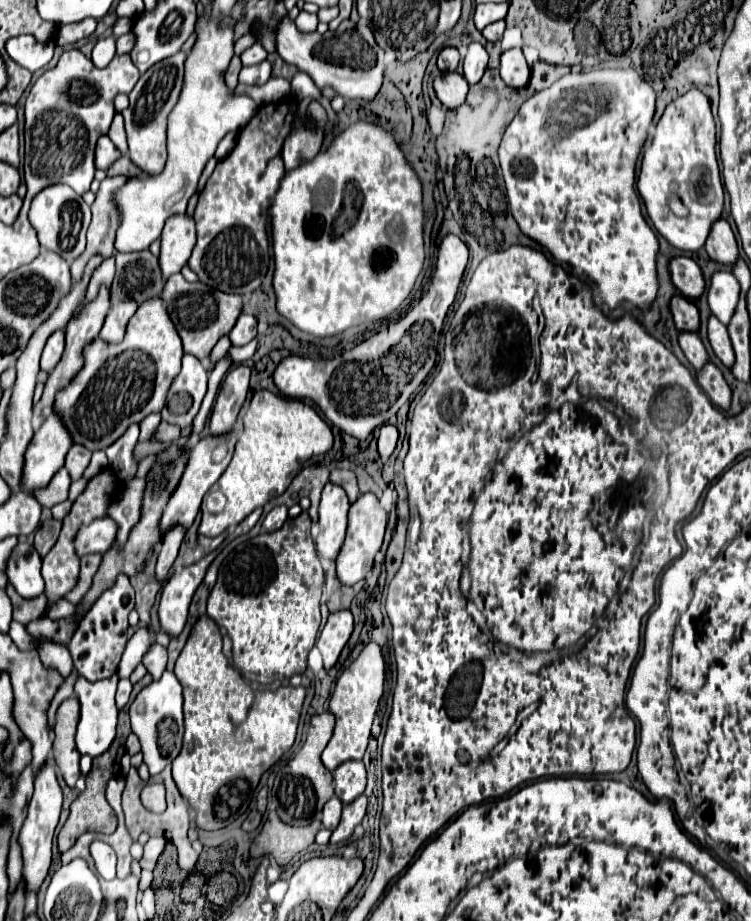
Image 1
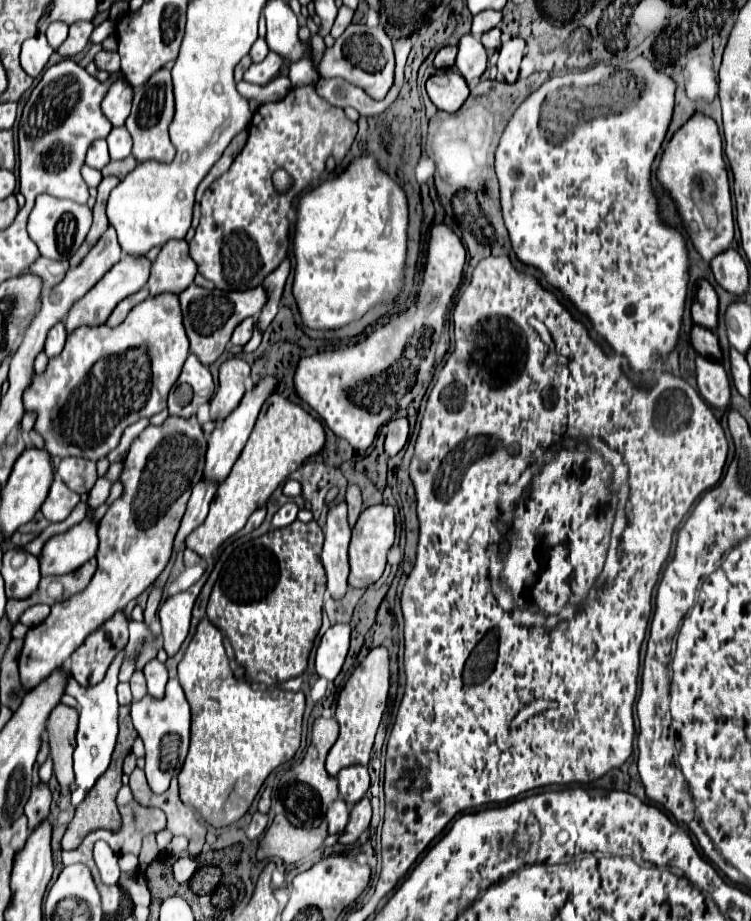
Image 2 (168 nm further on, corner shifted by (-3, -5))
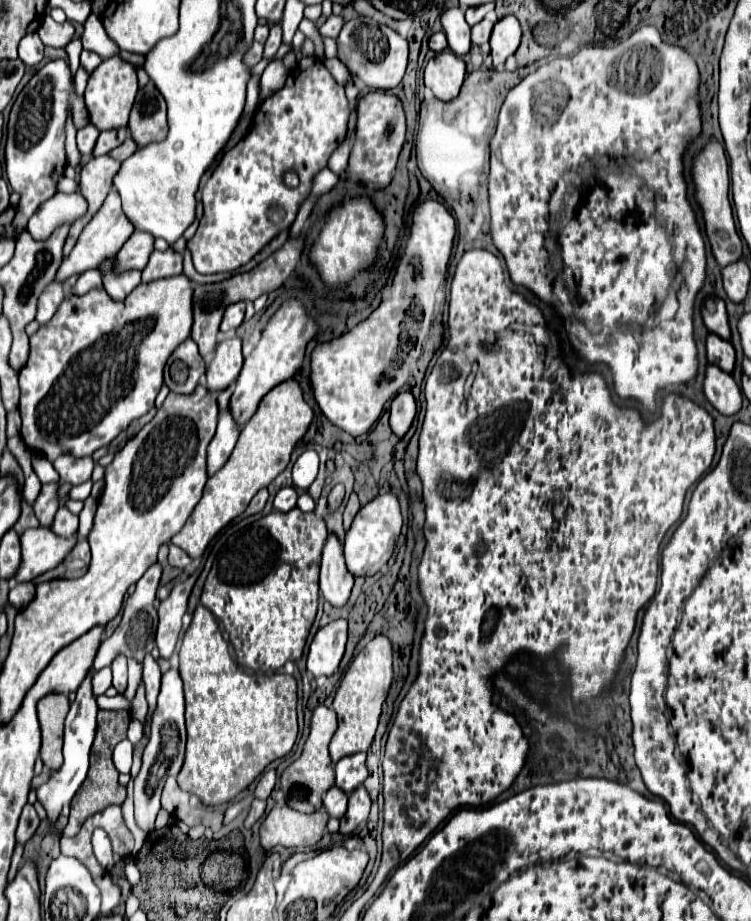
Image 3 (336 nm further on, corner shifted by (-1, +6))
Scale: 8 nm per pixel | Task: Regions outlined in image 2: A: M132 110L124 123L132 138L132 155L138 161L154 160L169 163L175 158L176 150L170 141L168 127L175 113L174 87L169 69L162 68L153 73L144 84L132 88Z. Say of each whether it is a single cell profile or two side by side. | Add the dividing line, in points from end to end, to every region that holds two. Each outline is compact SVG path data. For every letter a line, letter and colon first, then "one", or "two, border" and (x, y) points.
A: one

